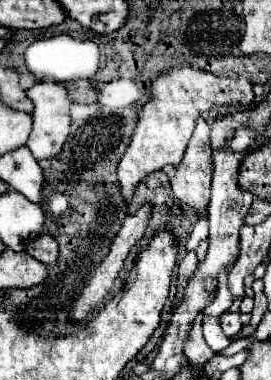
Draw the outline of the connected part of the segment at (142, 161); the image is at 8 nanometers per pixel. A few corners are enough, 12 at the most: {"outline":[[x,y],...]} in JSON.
{"outline":[[176,66],[150,82],[118,164],[130,202],[150,172],[174,166],[196,118],[250,104],[244,76]]}

